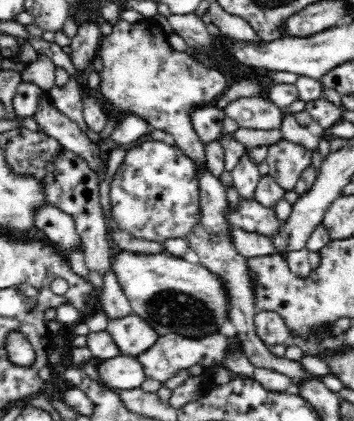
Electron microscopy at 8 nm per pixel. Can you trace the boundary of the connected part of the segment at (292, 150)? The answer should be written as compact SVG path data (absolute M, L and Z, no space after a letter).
M285 138L267 146L268 153L265 161L270 167L269 175L285 191L291 191L303 171L312 165L311 151L299 144L287 141Z

